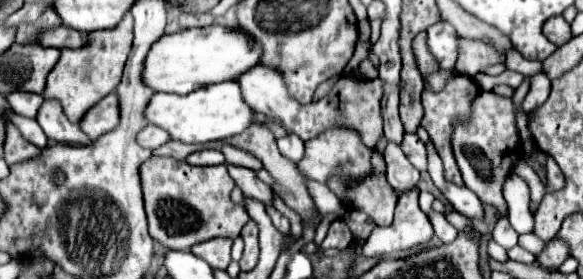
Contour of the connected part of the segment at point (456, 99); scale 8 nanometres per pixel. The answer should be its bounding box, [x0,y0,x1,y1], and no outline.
[422,74,478,186]

